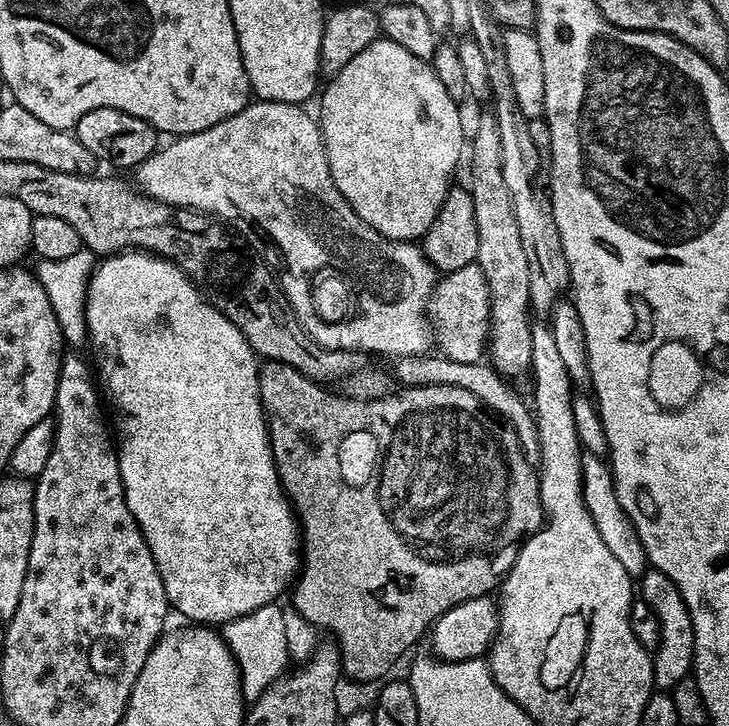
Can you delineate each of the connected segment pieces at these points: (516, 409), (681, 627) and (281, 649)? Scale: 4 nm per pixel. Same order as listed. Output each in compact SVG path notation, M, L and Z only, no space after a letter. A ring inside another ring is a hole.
M425 354L422 356L401 356L395 361L397 381L404 386L437 384L438 386L458 386L470 390L489 413L495 414L507 427L514 430L526 458L533 462L540 458L540 439L533 409L511 388L509 381L500 375L497 368L488 362L454 362L442 354ZM497 412L497 413L496 413Z
M649 567L638 580L638 596L650 606L650 610L660 623L660 641L656 643L652 658L654 670L654 684L660 690L672 690L675 684L689 679L692 672L692 653L694 646L694 626L690 618L690 610L674 582L666 578L657 568Z
M273 602L223 625L222 635L240 667L240 685L245 701L254 702L266 689L285 675L290 664L282 614L285 609ZM288 664L288 665L287 665ZM285 667L285 668L284 668Z

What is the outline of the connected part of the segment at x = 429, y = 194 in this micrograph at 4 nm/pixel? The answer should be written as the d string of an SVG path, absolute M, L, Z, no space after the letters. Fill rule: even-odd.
M387 38L376 40L366 50L362 50L362 54L356 54L346 66L342 67L341 72L331 77L327 83L328 89L325 90L324 97L322 97L323 92L319 97L321 100L318 123L320 135L324 137L328 169L338 190L344 195L346 202L350 202L350 206L356 211L358 218L362 218L362 222L366 222L374 230L378 230L378 234L382 234L387 240L419 241L430 230L434 218L438 218L438 210L442 210L444 199L448 196L448 189L453 187L452 175L455 174L456 167L460 164L460 155L463 152L465 155L466 152L464 120L460 117L461 105L446 92L446 87L442 86L438 74L435 73L429 61L410 54L410 50L406 50L406 46L398 46L398 42Z

